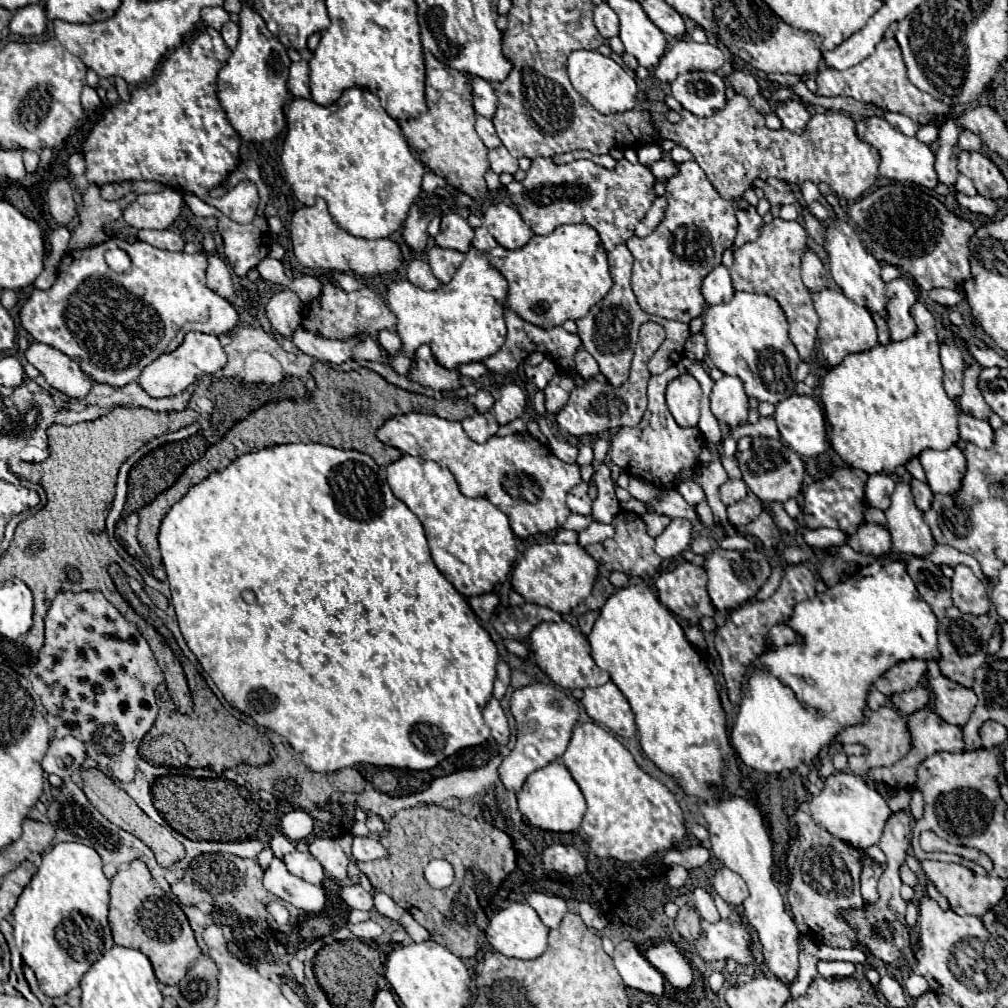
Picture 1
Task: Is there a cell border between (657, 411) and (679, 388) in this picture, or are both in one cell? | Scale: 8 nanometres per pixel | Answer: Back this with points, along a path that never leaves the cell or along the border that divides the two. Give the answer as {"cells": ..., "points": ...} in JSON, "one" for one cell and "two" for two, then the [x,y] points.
{"cells":"two","points":[[685,372],[685,374],[669,382],[665,400],[670,413],[672,413],[672,417],[674,417],[674,421],[680,427],[698,426]]}

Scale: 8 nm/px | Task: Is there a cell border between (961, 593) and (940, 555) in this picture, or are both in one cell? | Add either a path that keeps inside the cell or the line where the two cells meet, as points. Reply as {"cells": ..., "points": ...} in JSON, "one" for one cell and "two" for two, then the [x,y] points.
{"cells":"two","points":[[954,568],[961,564],[967,565],[978,579],[981,579],[989,586]]}

